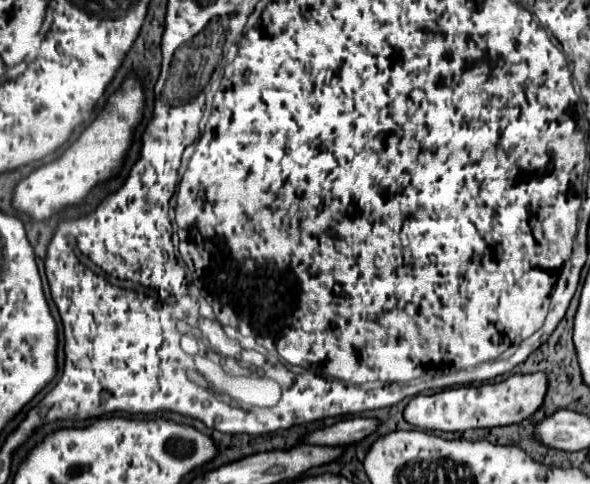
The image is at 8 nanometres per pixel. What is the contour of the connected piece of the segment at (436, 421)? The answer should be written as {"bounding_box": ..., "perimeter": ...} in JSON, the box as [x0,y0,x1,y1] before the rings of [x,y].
{"bounding_box":[403,372,547,432],"perimeter":[[[543,372],[513,374],[501,382],[455,386],[455,388],[445,388],[431,396],[419,394],[411,398],[411,402],[407,404],[403,418],[411,426],[429,432],[463,432],[469,428],[507,426],[531,416],[543,404],[545,392],[547,392],[547,376]]]}

